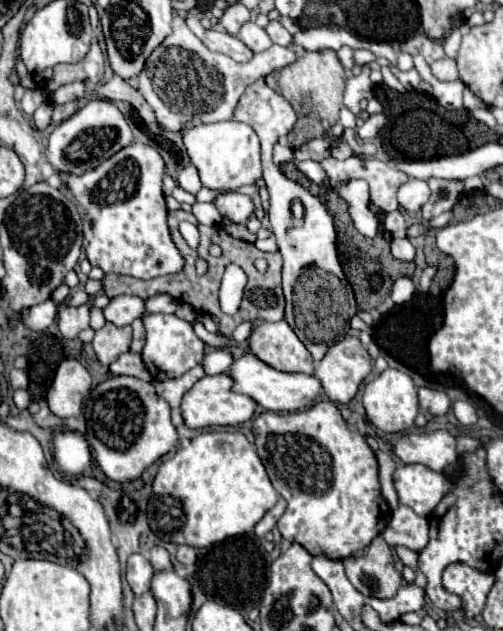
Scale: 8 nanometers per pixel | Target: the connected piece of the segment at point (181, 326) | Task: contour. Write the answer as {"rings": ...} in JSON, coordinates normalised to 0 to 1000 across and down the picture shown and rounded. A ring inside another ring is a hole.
{"rings":[[[290,498],[282,501],[282,510],[290,523],[290,548],[282,555],[282,567],[306,602],[354,599],[402,574],[406,542],[386,529],[378,510],[354,504],[350,498]]]}

